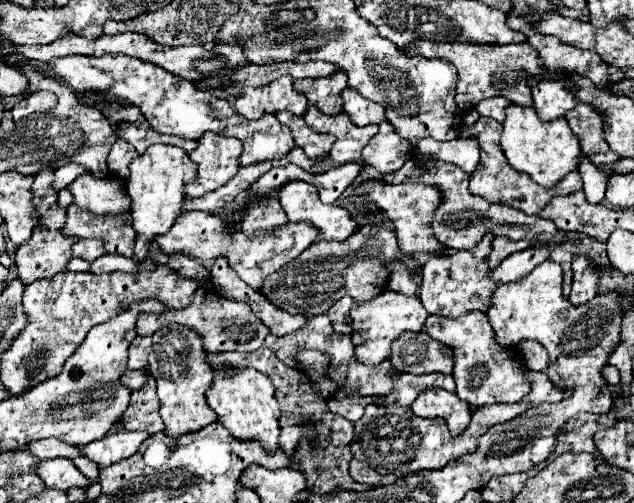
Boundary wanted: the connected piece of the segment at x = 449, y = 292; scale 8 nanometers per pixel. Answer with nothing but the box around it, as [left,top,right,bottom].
[419,235,497,317]

